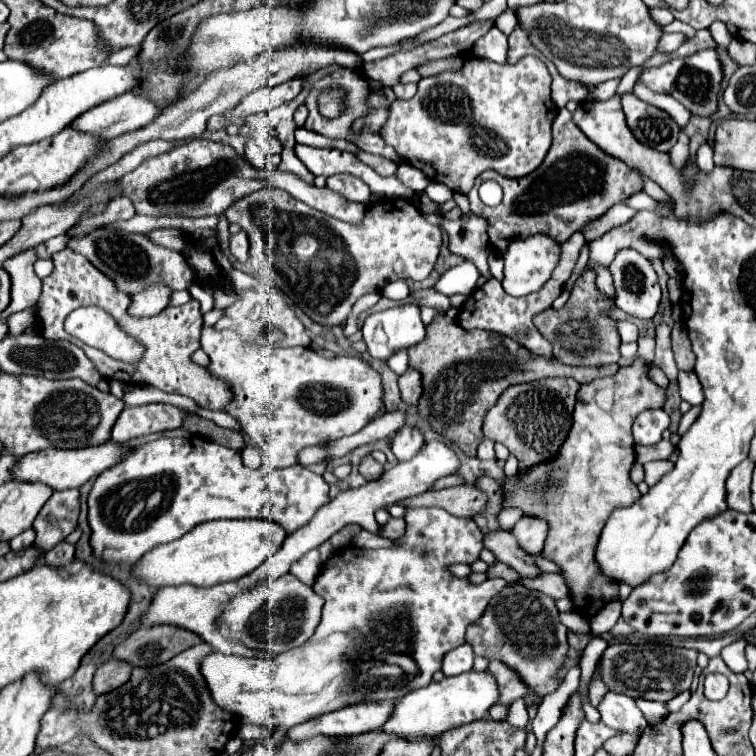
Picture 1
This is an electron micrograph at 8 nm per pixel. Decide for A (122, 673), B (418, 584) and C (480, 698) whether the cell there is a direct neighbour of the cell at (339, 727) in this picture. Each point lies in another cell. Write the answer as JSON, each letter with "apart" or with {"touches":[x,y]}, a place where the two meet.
{"A":"apart","B":{"touches":[343,707]},"C":{"touches":[389,716]}}

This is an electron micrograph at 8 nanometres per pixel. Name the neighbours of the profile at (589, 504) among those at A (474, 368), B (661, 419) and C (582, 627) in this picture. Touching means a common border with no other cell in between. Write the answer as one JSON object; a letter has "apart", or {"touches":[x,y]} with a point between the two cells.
{"A":{"touches":[601,377]},"B":{"touches":[635,418]},"C":{"touches":[581,615]}}

